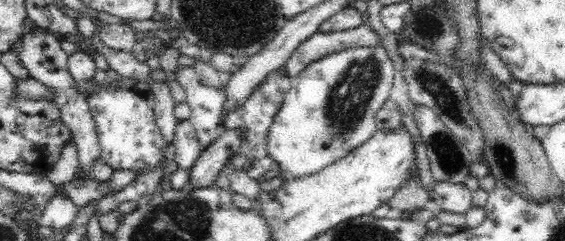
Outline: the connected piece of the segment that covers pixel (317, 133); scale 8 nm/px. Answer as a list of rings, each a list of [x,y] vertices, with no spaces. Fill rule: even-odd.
[[[355,47],[315,60],[292,77],[291,87],[267,128],[266,155],[279,167],[283,184],[319,174],[350,151],[365,143],[376,130],[375,112],[389,98],[393,83],[393,63],[383,47]]]

